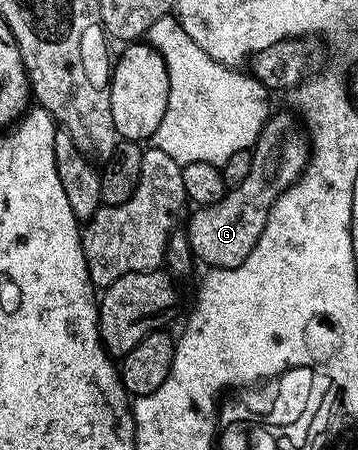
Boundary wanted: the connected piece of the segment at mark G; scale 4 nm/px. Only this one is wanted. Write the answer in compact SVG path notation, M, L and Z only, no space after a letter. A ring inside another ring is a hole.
M270 114L252 148L251 173L243 185L226 190L225 199L210 207L194 210L189 219L189 249L194 260L202 259L209 269L228 269L243 265L255 249L255 241L267 225L267 217L278 197L296 183L309 164L311 139L293 124L294 116Z

